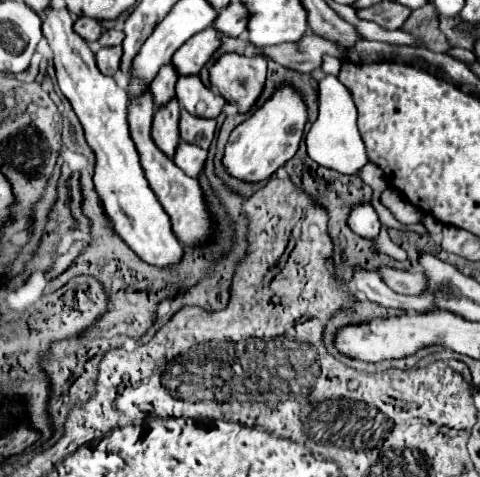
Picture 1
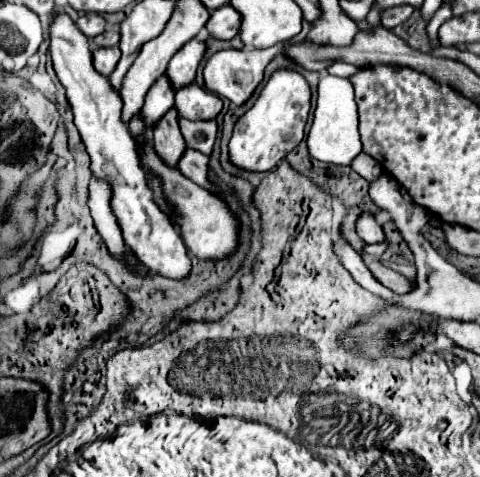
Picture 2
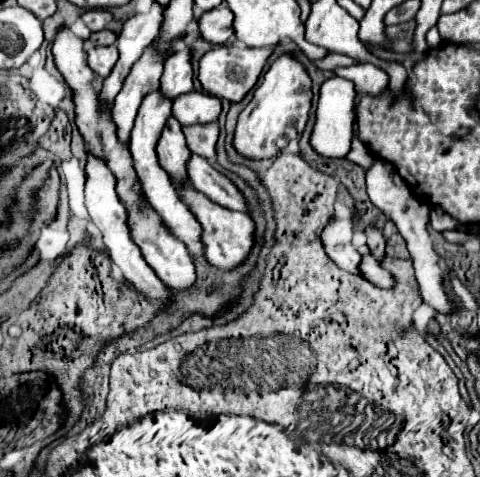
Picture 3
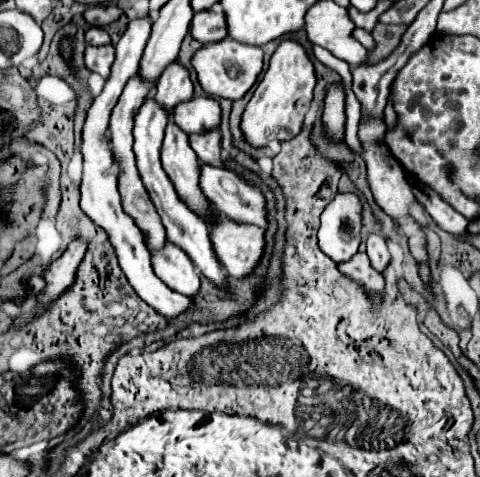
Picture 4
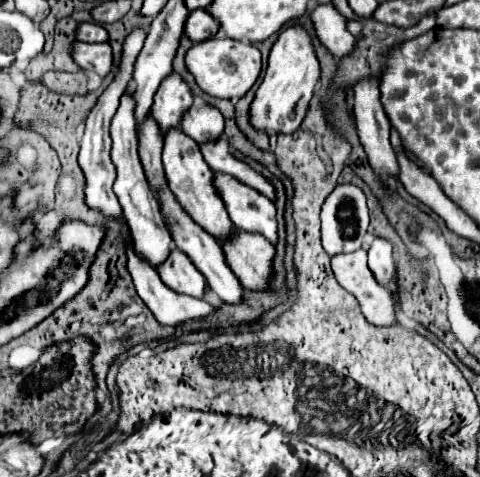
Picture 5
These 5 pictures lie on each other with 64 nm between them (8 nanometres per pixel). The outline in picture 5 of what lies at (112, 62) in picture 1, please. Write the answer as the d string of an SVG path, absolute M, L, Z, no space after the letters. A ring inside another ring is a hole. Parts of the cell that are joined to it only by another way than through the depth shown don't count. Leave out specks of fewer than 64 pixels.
M76 42L74 44L74 52L72 52L74 60L78 66L82 66L86 72L96 72L102 78L110 72L112 68L112 48L108 42L104 44L86 44L86 42Z

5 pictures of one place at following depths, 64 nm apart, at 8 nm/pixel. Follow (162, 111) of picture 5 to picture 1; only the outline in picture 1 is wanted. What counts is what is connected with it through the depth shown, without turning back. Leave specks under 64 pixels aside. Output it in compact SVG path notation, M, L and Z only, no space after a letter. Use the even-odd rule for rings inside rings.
M206 28L204 32L198 32L196 36L188 38L180 50L172 56L172 64L176 66L178 74L196 74L202 70L202 66L212 58L212 54L220 48L222 38L216 28Z

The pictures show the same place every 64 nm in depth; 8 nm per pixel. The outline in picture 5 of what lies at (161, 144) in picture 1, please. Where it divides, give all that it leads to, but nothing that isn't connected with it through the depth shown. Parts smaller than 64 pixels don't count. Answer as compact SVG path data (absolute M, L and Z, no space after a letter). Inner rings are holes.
M176 128L176 132L168 132L168 136L164 138L162 164L164 164L164 172L168 178L170 190L174 192L180 206L190 214L190 218L218 240L224 240L224 236L230 236L236 226L228 218L224 202L220 200L220 196L216 194L216 188L212 186L212 170L204 162L202 154L198 150L198 144L190 136L180 132L180 128Z

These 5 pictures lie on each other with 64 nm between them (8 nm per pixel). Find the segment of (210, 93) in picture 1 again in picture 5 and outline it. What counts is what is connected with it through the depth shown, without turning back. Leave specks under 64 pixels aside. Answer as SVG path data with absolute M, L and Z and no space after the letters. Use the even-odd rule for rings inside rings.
M210 104L194 106L192 110L184 112L184 120L180 120L180 130L198 144L210 142L224 132L224 118L220 110Z

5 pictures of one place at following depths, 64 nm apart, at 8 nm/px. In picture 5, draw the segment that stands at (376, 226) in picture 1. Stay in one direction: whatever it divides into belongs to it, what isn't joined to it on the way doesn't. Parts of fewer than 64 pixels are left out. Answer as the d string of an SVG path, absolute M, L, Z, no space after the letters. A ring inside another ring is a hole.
M384 238L372 240L368 250L368 266L382 286L386 286L390 292L398 292L396 266L392 260L392 244L388 240Z

